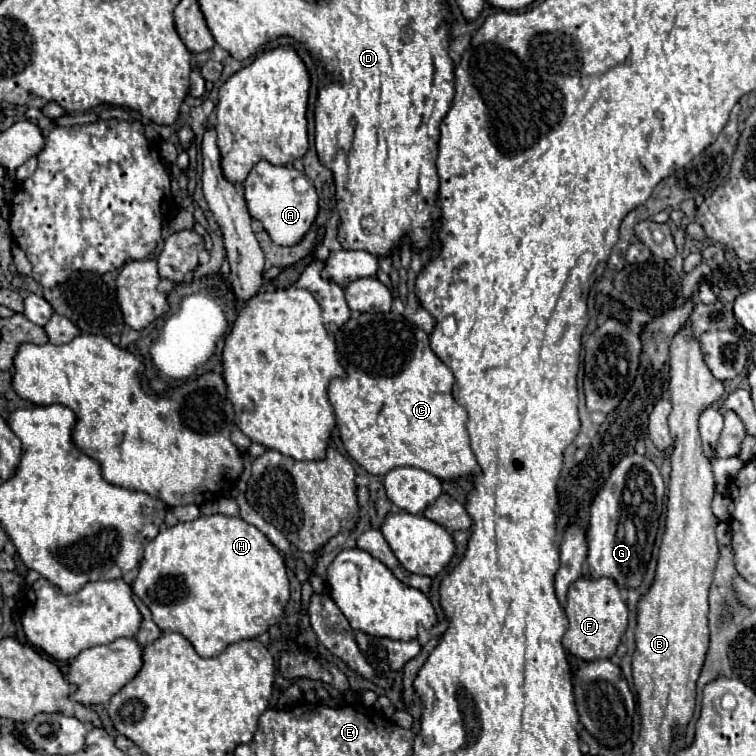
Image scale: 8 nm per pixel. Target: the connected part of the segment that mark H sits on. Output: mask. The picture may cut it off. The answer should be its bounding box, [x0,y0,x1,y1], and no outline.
[133,515,289,657]

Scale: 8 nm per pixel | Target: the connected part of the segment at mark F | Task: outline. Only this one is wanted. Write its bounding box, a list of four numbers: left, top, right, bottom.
[563,575,629,661]

